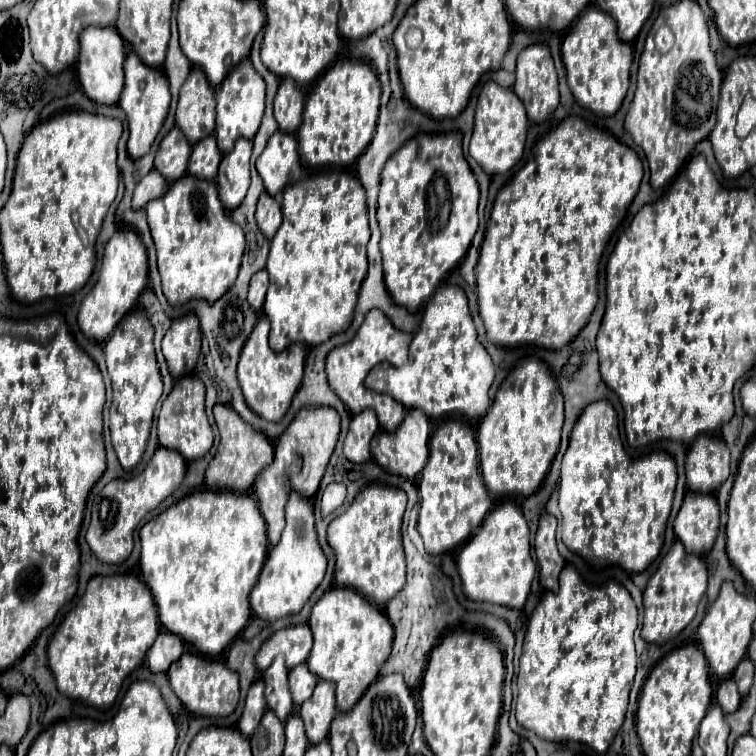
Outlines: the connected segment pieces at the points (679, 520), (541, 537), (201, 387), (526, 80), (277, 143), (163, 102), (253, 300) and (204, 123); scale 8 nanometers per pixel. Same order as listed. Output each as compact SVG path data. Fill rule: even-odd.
M687 492L675 518L675 534L687 548L699 556L713 548L719 530L719 504L711 494Z
M543 512L535 536L535 556L539 562L539 580L547 590L553 592L559 590L559 572L565 566L565 560L557 552L555 530L557 530L557 518Z
M189 374L175 380L171 394L165 398L163 408L159 412L157 430L159 430L159 444L181 452L185 460L197 460L209 452L213 444L213 430L205 416L205 384L199 380L199 376ZM175 406L179 406L181 410L175 412Z
M531 44L531 46L527 46L519 52L519 56L517 56L517 78L515 78L513 90L525 102L527 116L529 116L531 122L543 122L559 106L557 72L555 72L555 66L553 66L549 46Z
M281 130L275 132L257 160L257 172L265 184L265 190L275 200L281 200L283 188L287 184L295 184L301 178L295 136Z
M129 52L125 58L125 86L119 98L119 106L123 108L123 112L127 114L127 122L129 122L129 140L127 140L127 152L131 154L131 158L143 158L149 150L151 144L155 142L155 136L159 134L165 116L169 112L169 102L171 102L171 92L169 92L169 80L163 72L159 72L157 68L147 68L137 56L135 52Z
M265 270L255 272L253 278L251 278L251 284L249 284L249 298L247 298L249 304L251 304L251 308L255 308L255 312L261 310L261 306L265 302L267 288L269 288L269 276L267 276L267 272Z
M193 68L179 92L175 114L177 126L185 132L191 144L209 136L215 128L215 96L201 68Z

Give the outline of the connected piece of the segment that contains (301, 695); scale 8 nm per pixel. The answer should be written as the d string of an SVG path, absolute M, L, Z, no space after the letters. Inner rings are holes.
M299 664L289 670L289 686L291 686L293 704L301 706L313 694L313 688L317 686L317 676L309 672L307 664Z

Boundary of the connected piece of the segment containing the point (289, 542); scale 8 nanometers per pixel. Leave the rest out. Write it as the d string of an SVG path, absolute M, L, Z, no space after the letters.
M291 490L285 504L285 528L281 540L269 550L257 584L251 590L251 608L263 620L277 620L287 614L297 614L313 590L321 584L327 570L327 556L319 546L315 530L313 500Z

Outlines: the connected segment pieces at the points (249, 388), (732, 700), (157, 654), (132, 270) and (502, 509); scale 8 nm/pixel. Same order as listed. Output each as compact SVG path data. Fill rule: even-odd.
M261 314L257 318L257 324L251 336L247 338L241 350L241 358L237 366L237 380L243 390L243 398L247 406L251 406L251 410L257 412L259 416L277 422L287 412L291 398L299 388L299 380L303 378L303 362L305 362L307 348L303 344L291 344L283 352L273 352L267 344L267 336L269 336L269 320L265 314Z
M733 678L721 680L719 688L717 688L717 704L723 708L723 712L725 714L735 712L739 708L739 702L741 702L741 694L737 692Z
M161 630L155 644L149 648L145 664L151 672L167 672L167 668L183 654L183 640L167 630Z
M119 230L107 240L101 258L99 278L79 308L79 328L87 338L105 340L115 324L133 308L147 284L147 250L135 230Z
M507 500L491 510L475 536L471 536L471 540L461 548L457 556L457 568L467 598L477 602L503 604L509 608L523 608L537 566L531 558L527 520L513 500Z

